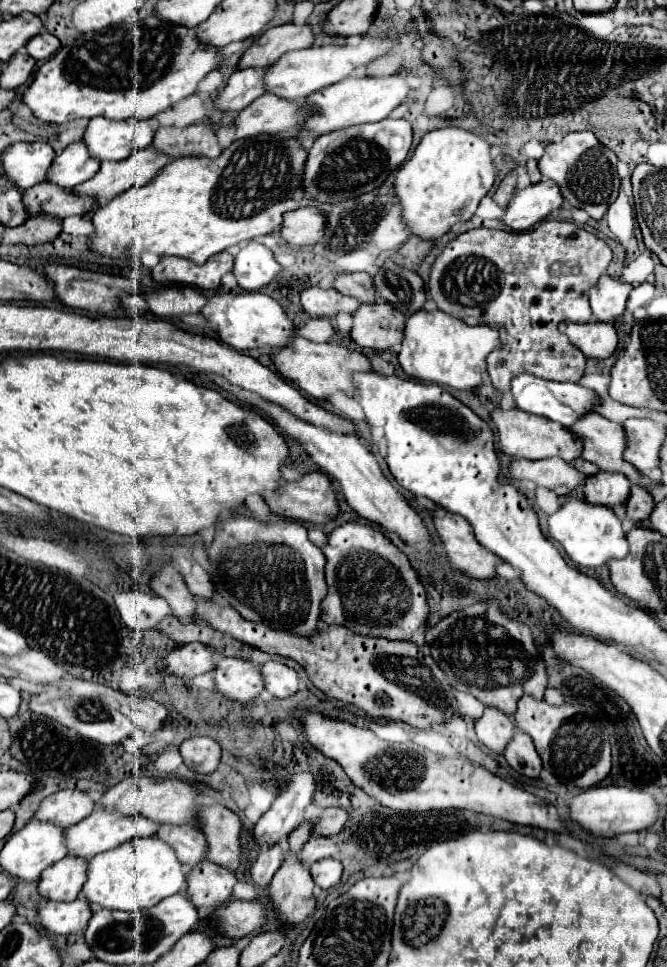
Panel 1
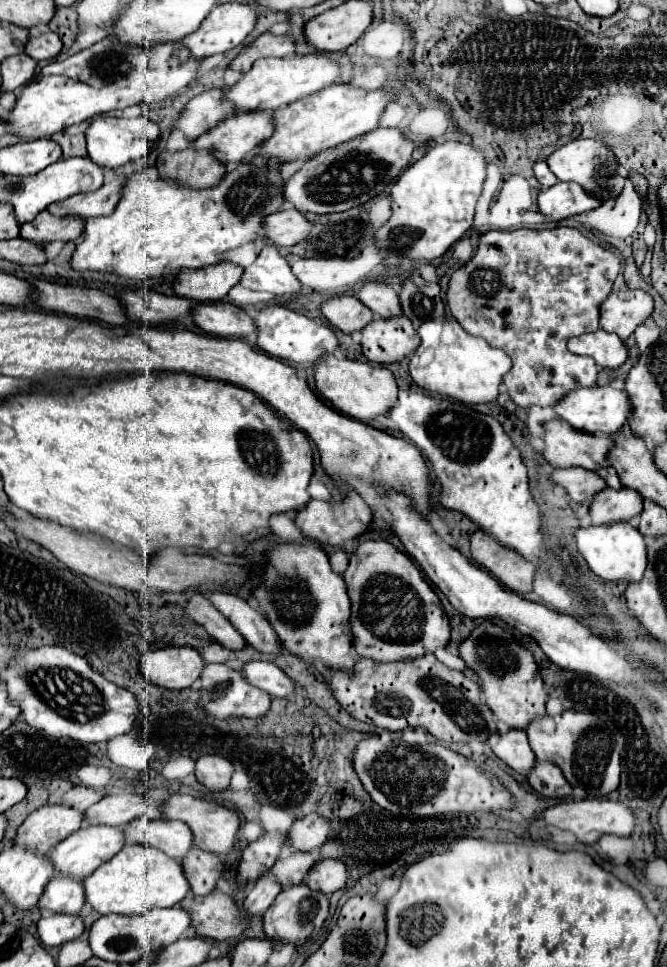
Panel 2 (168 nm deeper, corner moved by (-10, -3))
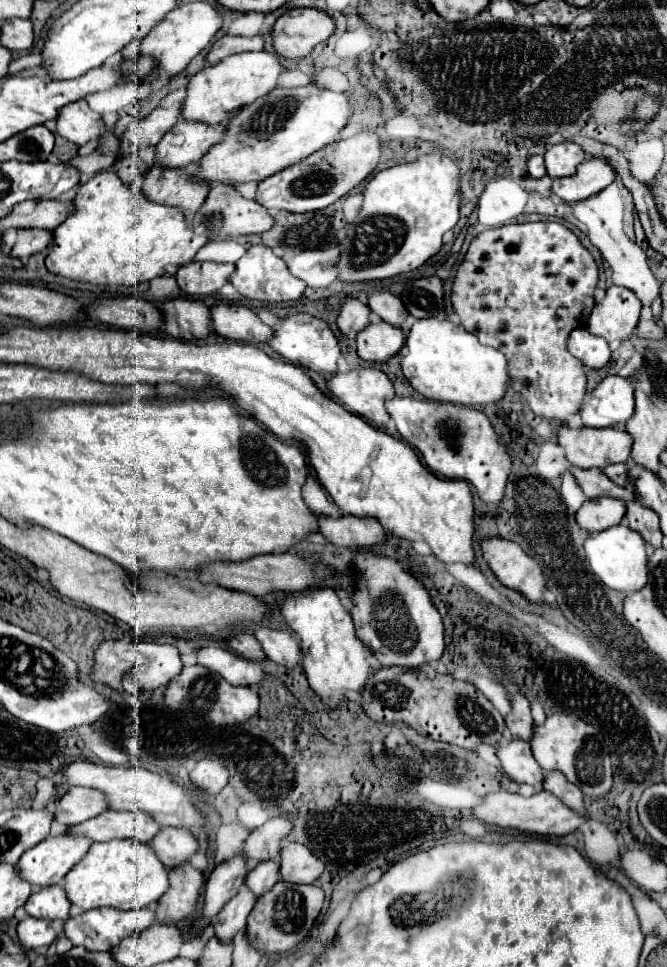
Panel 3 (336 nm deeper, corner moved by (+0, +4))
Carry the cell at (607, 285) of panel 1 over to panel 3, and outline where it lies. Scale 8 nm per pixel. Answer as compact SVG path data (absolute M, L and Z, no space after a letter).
M611 285L601 303L593 307L589 331L607 343L629 339L639 323L641 305L637 295L621 285Z

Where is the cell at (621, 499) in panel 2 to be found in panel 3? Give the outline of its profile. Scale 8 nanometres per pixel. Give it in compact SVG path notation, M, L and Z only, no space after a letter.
M601 497L601 499L587 499L581 509L577 511L577 523L581 529L589 533L599 533L607 527L615 527L625 517L625 501Z

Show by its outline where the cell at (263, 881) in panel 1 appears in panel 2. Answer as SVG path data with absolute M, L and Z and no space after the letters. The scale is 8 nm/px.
M265 872L263 876L259 876L253 882L253 886L243 902L243 908L249 914L263 914L273 904L275 896L281 892L281 888L283 886L277 882L277 878L273 878L271 872Z

